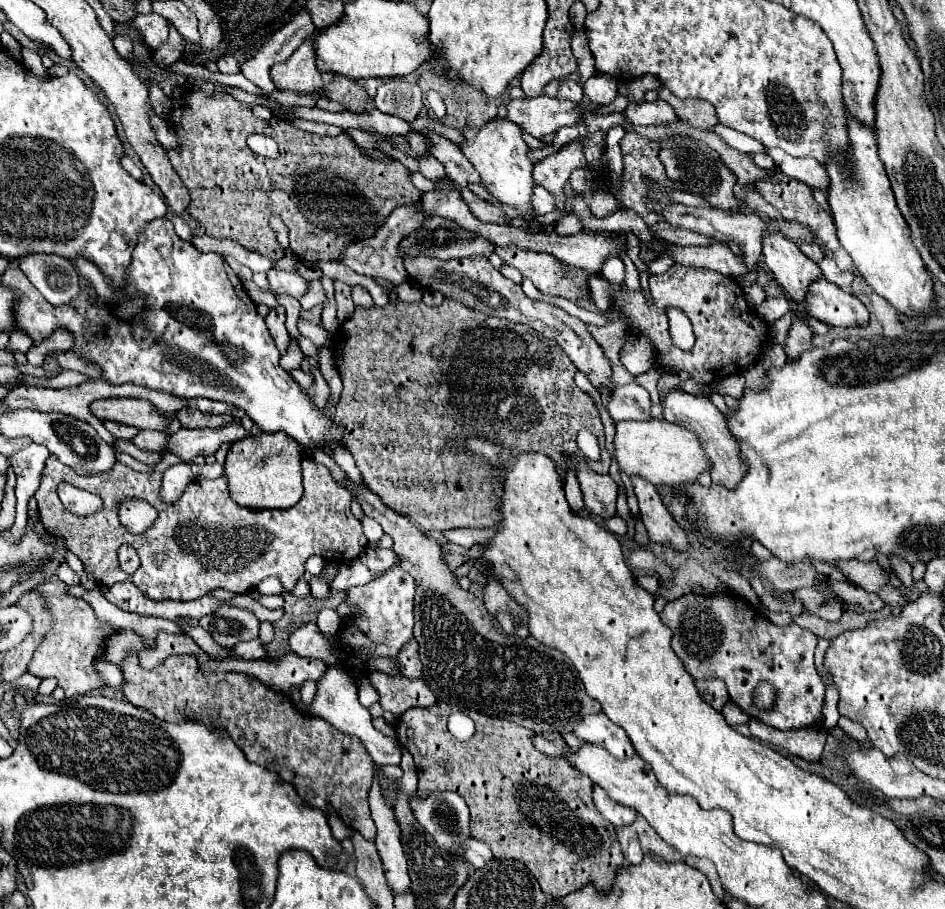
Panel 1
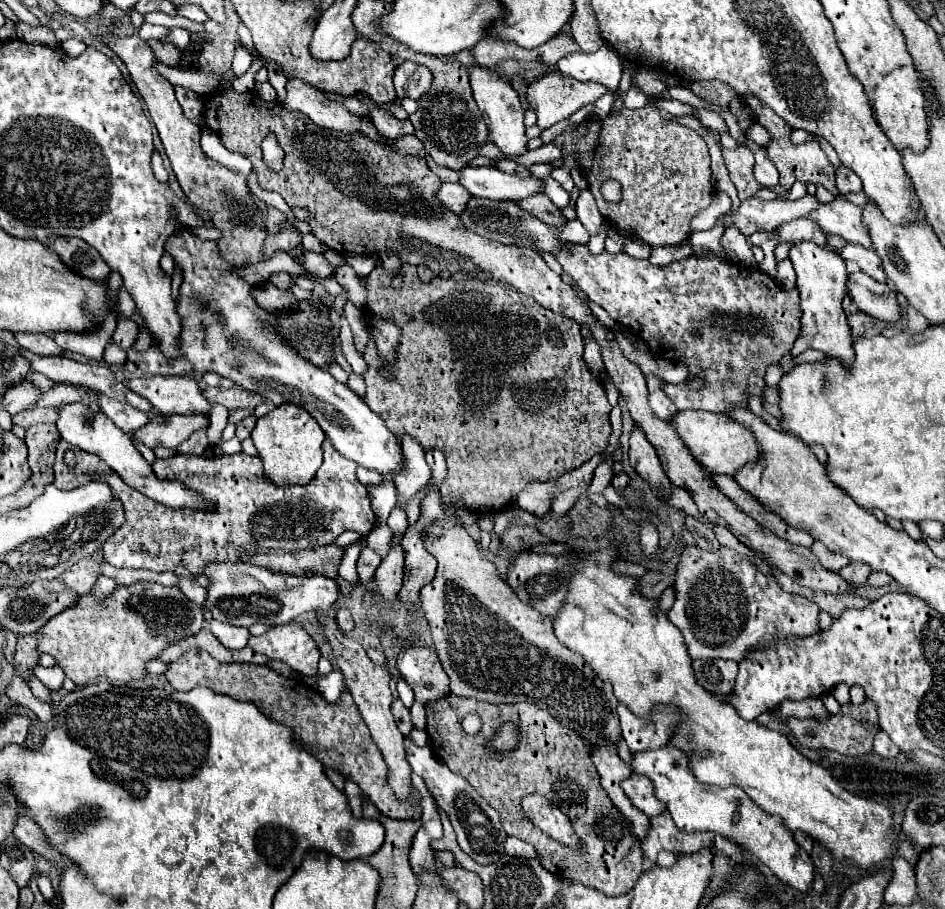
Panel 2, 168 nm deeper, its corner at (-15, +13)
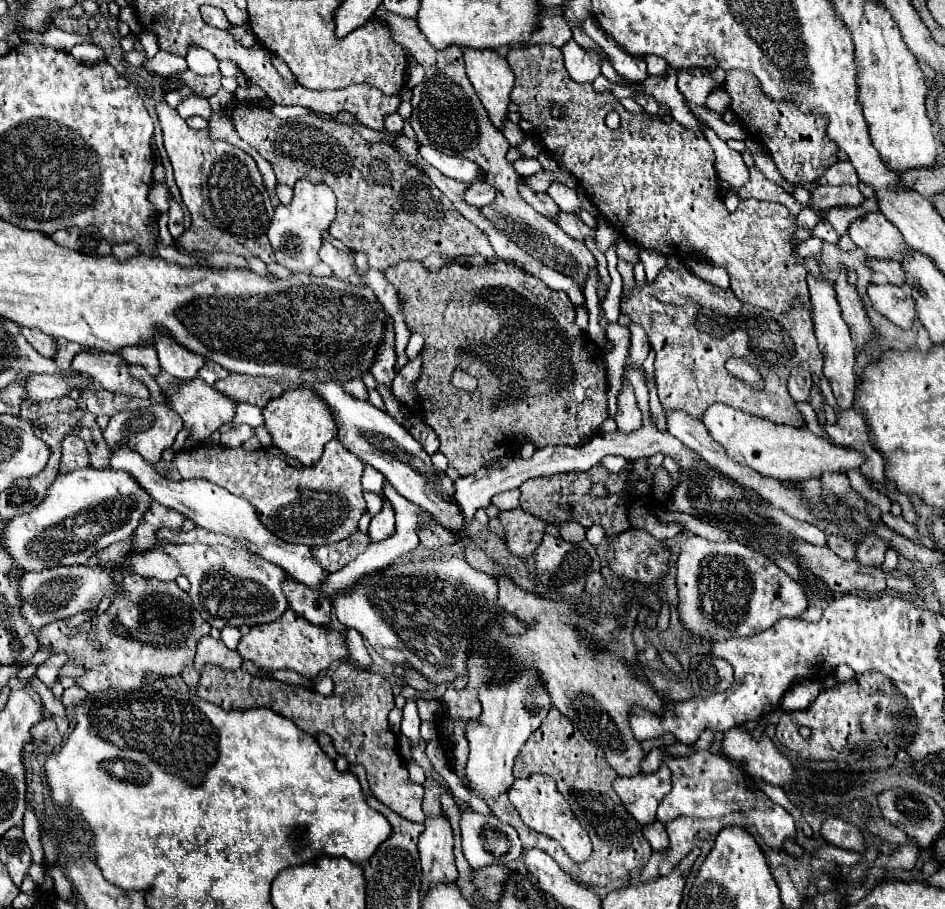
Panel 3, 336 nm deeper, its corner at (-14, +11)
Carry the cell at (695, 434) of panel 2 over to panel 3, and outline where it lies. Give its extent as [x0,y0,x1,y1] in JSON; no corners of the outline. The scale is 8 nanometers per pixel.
[701,404,863,482]

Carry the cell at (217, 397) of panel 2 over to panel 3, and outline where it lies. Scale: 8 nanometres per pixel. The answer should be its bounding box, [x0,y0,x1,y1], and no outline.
[213,374,283,408]

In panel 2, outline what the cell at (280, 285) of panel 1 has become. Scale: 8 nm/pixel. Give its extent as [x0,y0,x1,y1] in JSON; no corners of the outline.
[304,252,334,278]

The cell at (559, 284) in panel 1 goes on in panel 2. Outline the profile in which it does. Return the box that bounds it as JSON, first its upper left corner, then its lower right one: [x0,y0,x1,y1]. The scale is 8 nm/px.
[554,244,800,412]

